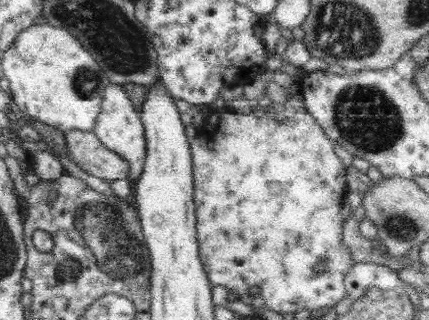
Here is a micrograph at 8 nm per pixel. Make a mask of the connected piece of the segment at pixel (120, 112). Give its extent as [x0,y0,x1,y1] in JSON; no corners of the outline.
[94,82,148,180]

